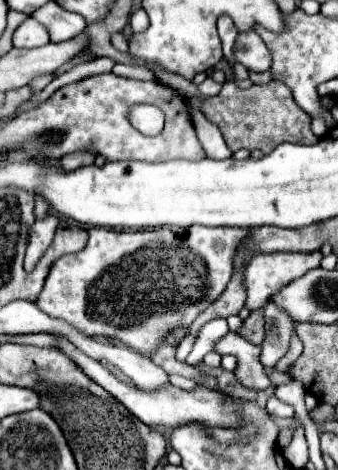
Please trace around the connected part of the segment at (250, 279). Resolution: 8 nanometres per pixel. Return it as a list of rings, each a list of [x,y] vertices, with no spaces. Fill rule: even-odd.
[[[258,253],[246,267],[246,307],[250,311],[268,303],[274,291],[280,291],[286,283],[302,277],[314,267],[320,267],[322,253]]]

